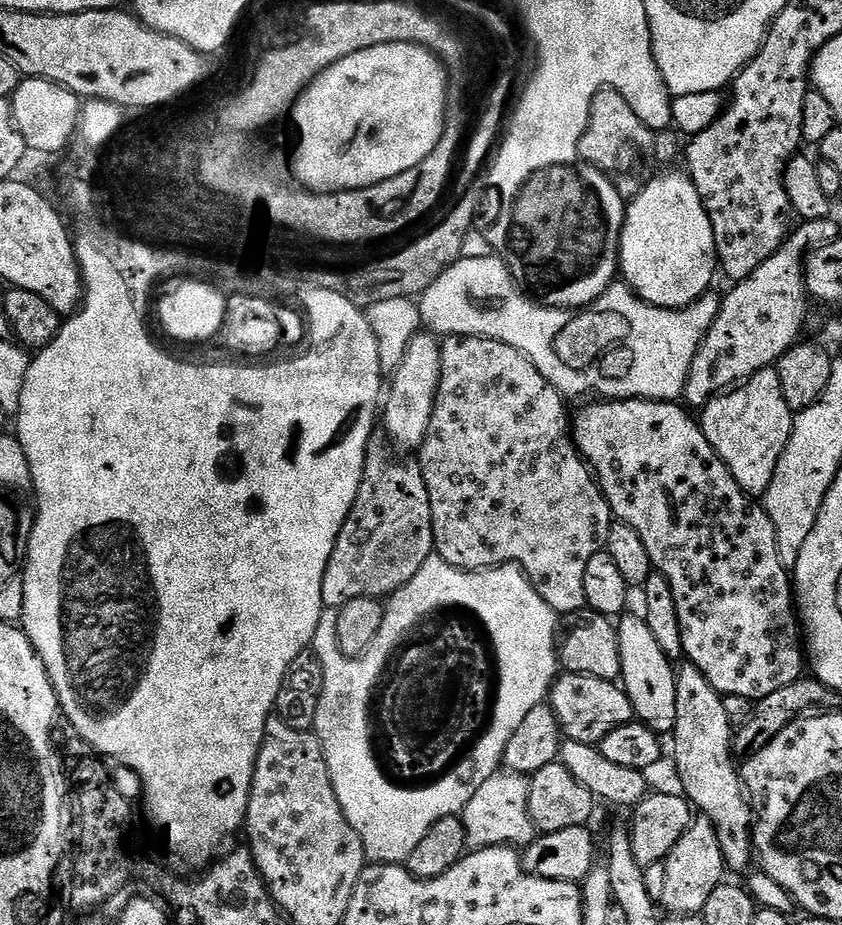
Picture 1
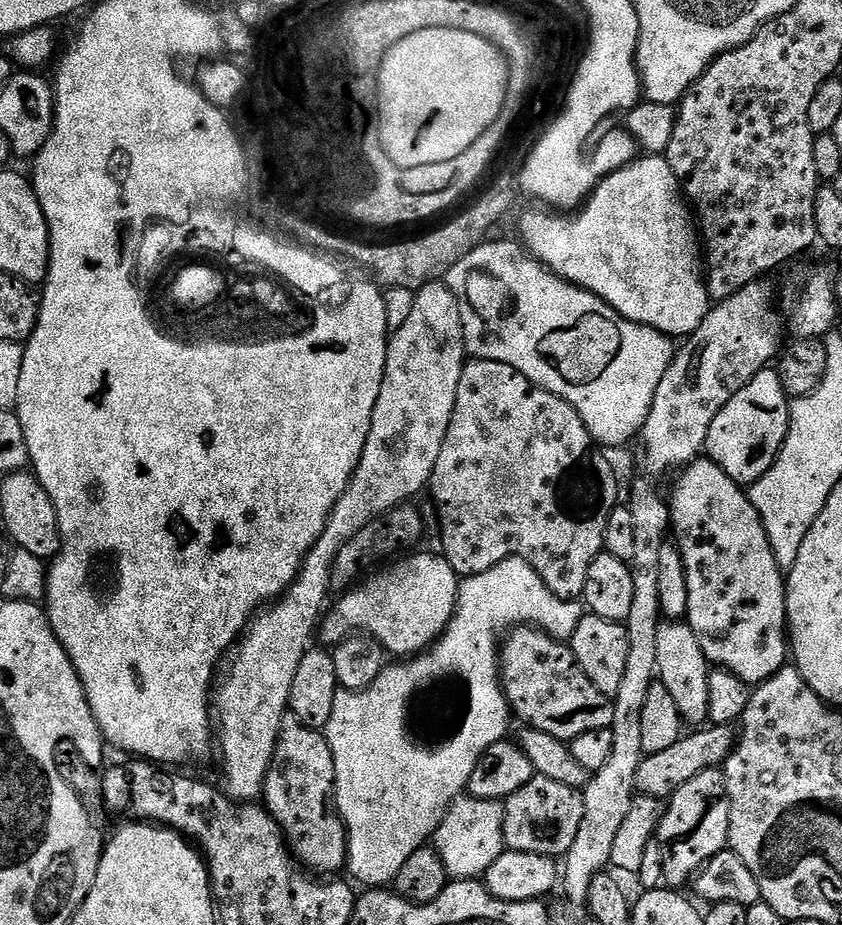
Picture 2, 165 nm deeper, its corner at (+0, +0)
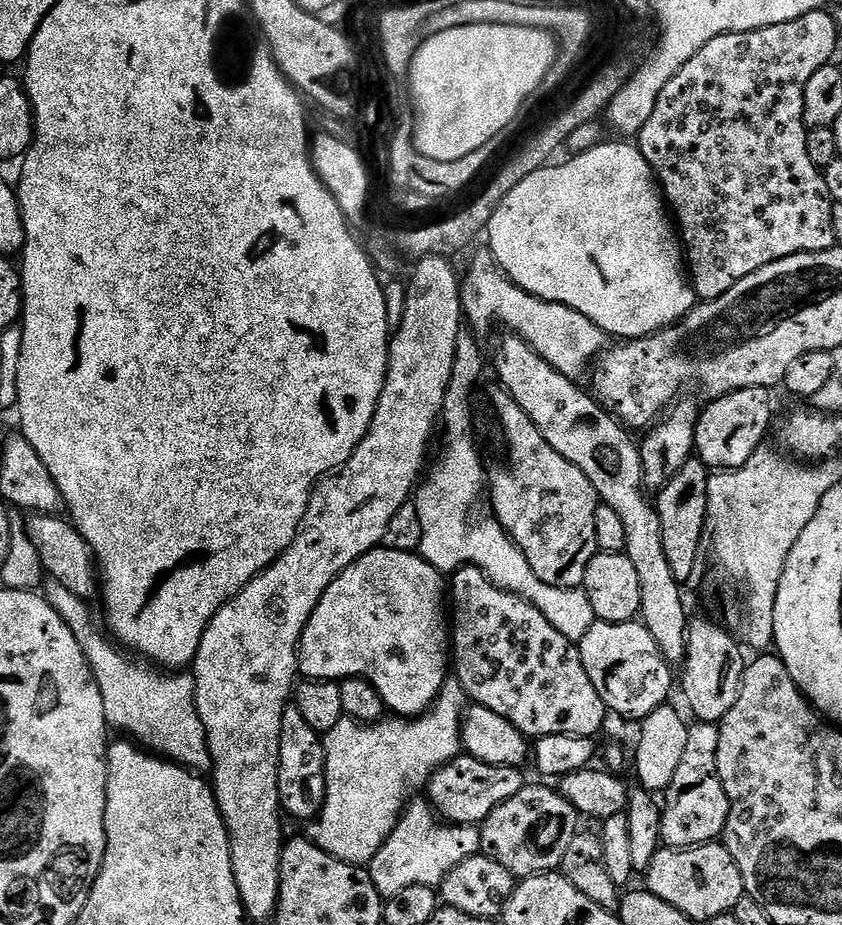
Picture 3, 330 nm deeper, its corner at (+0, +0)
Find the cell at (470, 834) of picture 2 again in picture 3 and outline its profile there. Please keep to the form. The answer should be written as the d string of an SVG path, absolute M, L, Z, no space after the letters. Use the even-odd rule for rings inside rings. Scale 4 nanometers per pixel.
M427 799L415 800L405 807L400 821L378 854L374 854L372 861L366 865L378 894L385 900L394 898L394 894L409 886L436 888L446 878L446 874L454 870L454 866L462 866L466 858L481 855L480 829L477 825L441 822Z

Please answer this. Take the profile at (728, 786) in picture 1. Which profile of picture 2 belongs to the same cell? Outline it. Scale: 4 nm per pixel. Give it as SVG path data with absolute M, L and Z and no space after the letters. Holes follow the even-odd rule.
M664 622L658 630L658 683L666 686L670 698L674 698L674 706L678 706L681 721L688 726L700 726L708 720L710 704L710 665L706 654L702 654L702 646L698 646L698 638L694 638L694 630L686 622Z

